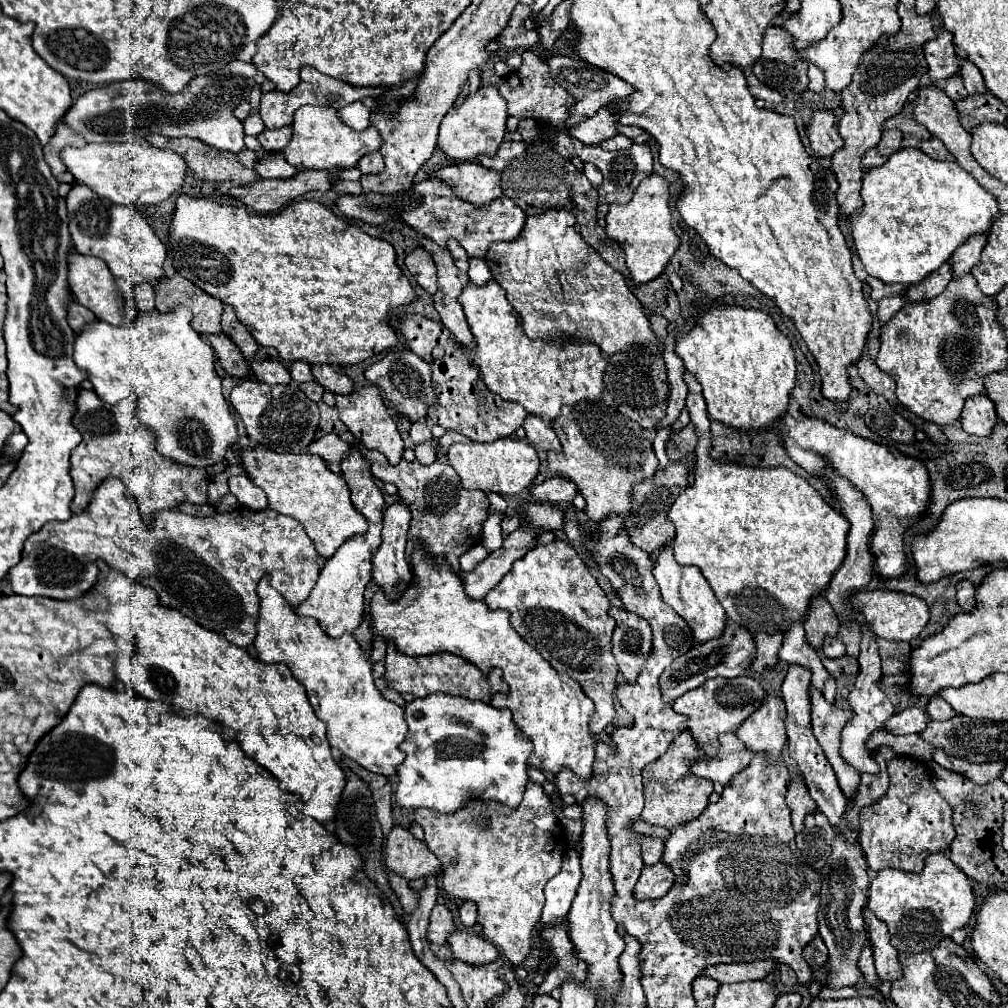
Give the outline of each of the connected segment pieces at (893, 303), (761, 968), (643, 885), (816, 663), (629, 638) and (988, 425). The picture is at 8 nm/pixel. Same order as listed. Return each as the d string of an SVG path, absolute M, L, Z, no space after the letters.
M889 295L889 297L881 299L879 309L877 309L877 317L881 319L881 325L885 325L903 305L905 305L903 295Z
M755 961L755 963L731 963L731 965L711 965L703 969L703 975L719 983L739 983L739 981L757 981L765 979L773 971L773 961Z
M659 861L657 865L645 867L641 871L641 877L639 877L637 885L635 885L633 897L639 899L639 901L659 899L659 897L663 897L669 891L671 885L673 885L671 869L663 861Z
M795 623L795 625L791 625L791 629L787 629L783 645L779 649L779 659L787 661L787 663L799 663L799 665L809 667L817 689L823 689L825 679L829 679L829 673L823 667L817 651L811 649L811 645L807 645L807 641L805 641L803 623Z
M611 607L609 609L609 615L615 619L615 631L613 631L613 641L611 641L611 645L613 645L613 655L615 655L615 659L617 659L617 663L619 663L619 669L621 669L621 673L623 673L623 677L627 679L627 681L635 681L637 679L637 675L639 675L639 669L641 669L641 665L637 663L637 655L645 655L645 659L647 659L647 655L651 653L651 627L649 627L649 623L645 621L645 619L641 619L639 615L635 615L635 613L629 613L629 611L625 611L625 609L619 609L619 607Z
M975 395L965 401L959 421L963 431L977 437L987 437L995 427L995 419L997 413L993 401L987 395Z

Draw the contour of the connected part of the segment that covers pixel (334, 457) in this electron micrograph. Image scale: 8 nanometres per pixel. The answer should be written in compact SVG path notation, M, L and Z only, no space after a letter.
M331 433L331 435L321 437L319 441L313 441L309 445L309 453L319 455L333 473L339 473L339 463L343 459L343 455L349 453L349 445Z

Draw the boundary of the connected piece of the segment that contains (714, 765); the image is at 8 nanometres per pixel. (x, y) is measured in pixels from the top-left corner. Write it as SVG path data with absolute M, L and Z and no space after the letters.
M723 733L719 735L719 753L715 757L701 755L695 759L693 773L727 787L731 779L741 773L747 763L751 763L751 759L753 753L743 745L743 741L739 741L735 733Z

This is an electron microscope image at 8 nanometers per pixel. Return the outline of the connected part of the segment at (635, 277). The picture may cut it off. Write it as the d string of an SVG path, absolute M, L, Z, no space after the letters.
M649 175L643 179L629 203L609 207L605 217L605 233L607 239L613 239L621 245L625 253L625 265L635 285L643 285L659 277L679 247L679 237L671 229L669 183L659 175Z

